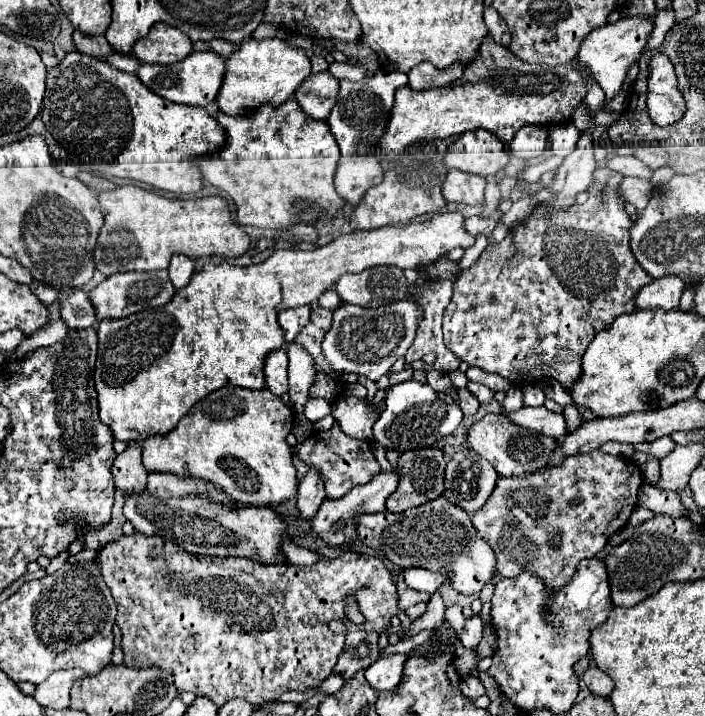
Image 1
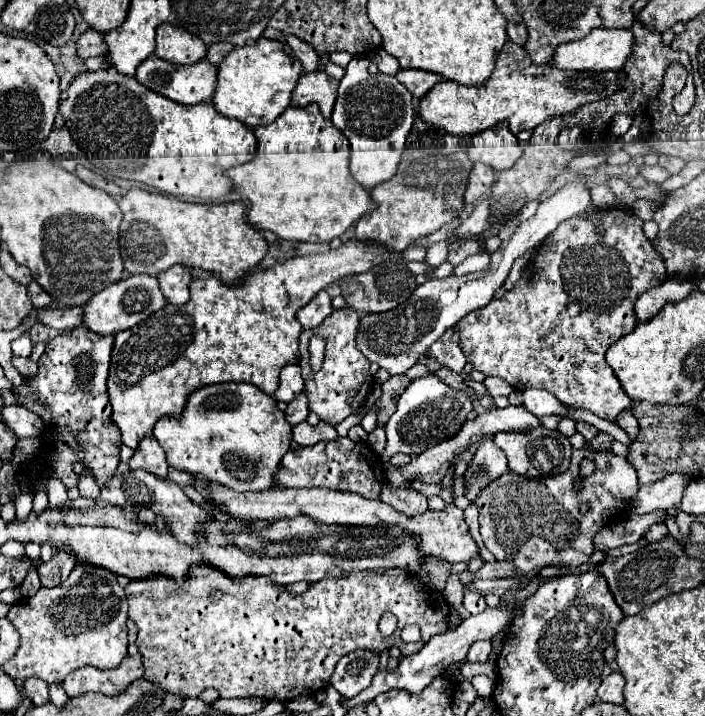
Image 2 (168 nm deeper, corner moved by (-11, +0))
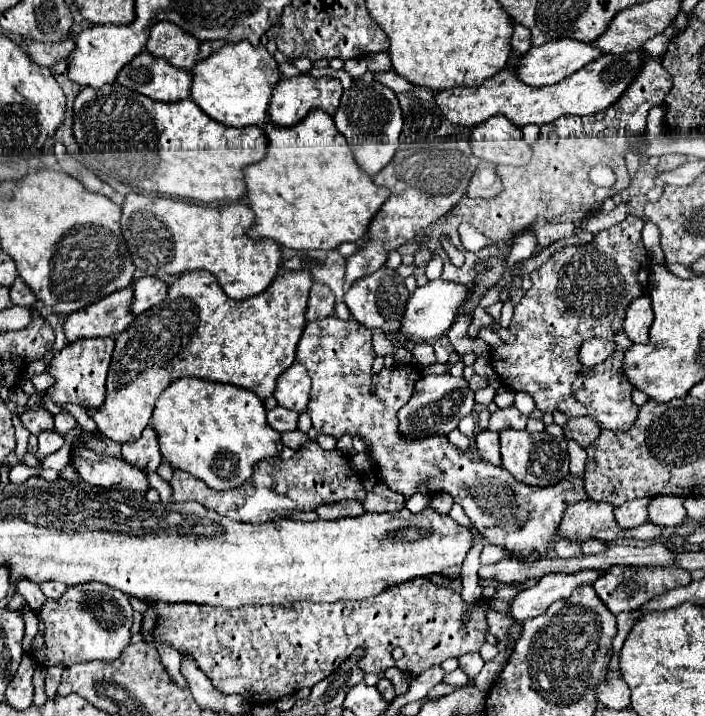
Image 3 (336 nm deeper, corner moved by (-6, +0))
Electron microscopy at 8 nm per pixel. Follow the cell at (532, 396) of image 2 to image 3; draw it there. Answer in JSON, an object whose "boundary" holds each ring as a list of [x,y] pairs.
{"boundary":[[[516,393],[516,403],[514,403],[526,417],[532,415],[532,411],[536,409],[536,403],[532,399],[532,395],[526,395],[526,393]]]}

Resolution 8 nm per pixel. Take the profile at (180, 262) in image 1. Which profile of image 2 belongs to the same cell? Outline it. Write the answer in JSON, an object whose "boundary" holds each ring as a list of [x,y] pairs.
{"boundary":[[[173,265],[167,271],[161,271],[157,275],[161,293],[167,303],[171,305],[183,305],[189,299],[189,283],[191,283],[191,269]]]}

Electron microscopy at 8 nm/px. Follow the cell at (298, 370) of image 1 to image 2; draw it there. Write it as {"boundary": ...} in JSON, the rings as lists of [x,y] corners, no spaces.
{"boundary":[[[299,395],[299,399],[293,399],[287,409],[285,409],[285,419],[291,425],[297,425],[301,421],[305,421],[309,415],[309,407],[307,407],[307,397]]]}

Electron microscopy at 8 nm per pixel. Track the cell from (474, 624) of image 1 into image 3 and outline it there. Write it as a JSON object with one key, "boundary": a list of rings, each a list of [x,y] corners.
{"boundary":[[[466,653],[466,655],[460,657],[460,669],[462,669],[468,677],[476,677],[482,667],[484,667],[484,661],[482,661],[480,653]]]}

